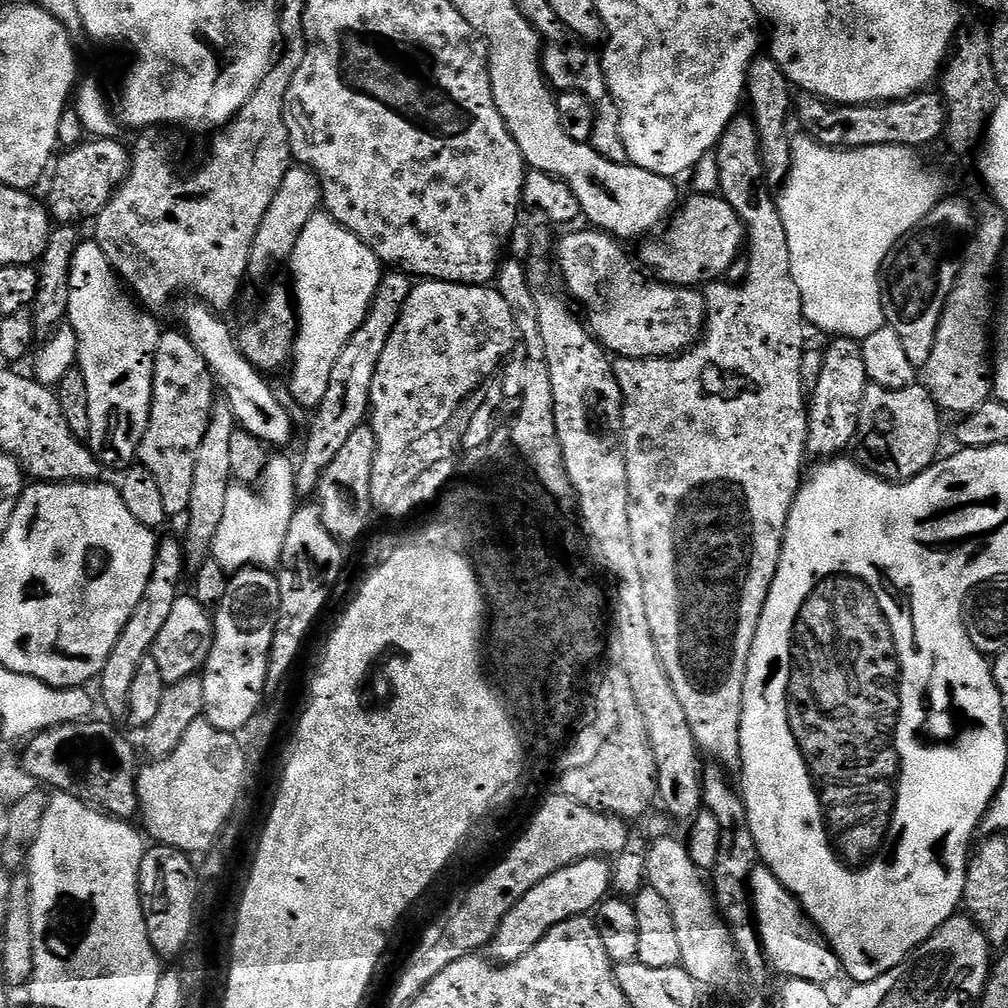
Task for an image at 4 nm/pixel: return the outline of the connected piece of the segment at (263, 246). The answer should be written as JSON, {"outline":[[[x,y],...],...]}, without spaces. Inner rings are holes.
{"outline":[[[289,168],[286,178],[282,178],[282,186],[278,186],[278,194],[274,194],[274,202],[270,202],[270,210],[266,210],[266,218],[262,218],[262,226],[258,226],[258,234],[250,250],[248,270],[253,277],[266,275],[283,260],[284,263],[291,261],[294,246],[298,246],[298,238],[302,238],[302,230],[306,230],[306,222],[321,211],[323,198],[320,179],[311,168]]]}

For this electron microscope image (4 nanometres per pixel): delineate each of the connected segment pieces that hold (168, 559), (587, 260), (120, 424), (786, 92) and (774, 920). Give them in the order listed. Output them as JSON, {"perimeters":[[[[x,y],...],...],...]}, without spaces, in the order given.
{"perimeters":[[[[168,536],[156,545],[156,557],[154,558],[154,570],[150,574],[150,582],[144,591],[144,597],[138,602],[130,622],[124,627],[124,632],[114,642],[114,650],[110,650],[110,658],[106,666],[100,671],[98,685],[100,684],[100,696],[108,707],[111,719],[124,720],[128,714],[128,699],[130,698],[130,686],[134,683],[134,674],[138,674],[138,666],[150,655],[158,633],[162,626],[166,626],[166,618],[170,618],[170,610],[174,602],[182,594],[180,583],[184,580],[184,560],[186,561],[186,548],[174,537]]],[[[599,230],[587,231],[578,233],[573,238],[572,244],[562,245],[557,252],[555,249],[554,256],[558,261],[558,272],[567,295],[574,300],[577,295],[575,303],[585,304],[589,314],[592,315],[592,324],[590,320],[592,335],[599,339],[609,353],[617,357],[628,356],[632,360],[655,360],[662,356],[678,356],[693,347],[703,337],[704,325],[708,318],[708,307],[704,301],[703,291],[696,288],[677,288],[675,284],[659,282],[647,284],[644,281],[645,273],[636,272],[635,263],[627,264],[625,245],[617,237]]],[[[95,239],[82,240],[71,259],[70,306],[66,318],[69,327],[75,330],[77,365],[85,376],[89,394],[90,424],[86,429],[86,443],[104,466],[128,466],[137,459],[152,409],[152,379],[156,377],[156,352],[162,331],[161,325],[158,326],[151,317],[153,315],[123,291],[125,289],[113,270],[112,263],[106,258],[105,251]]],[[[760,54],[748,67],[746,85],[747,103],[752,103],[750,115],[760,136],[760,161],[764,167],[764,178],[768,187],[776,190],[783,185],[788,172],[792,169],[792,136],[788,132],[788,119],[794,116],[794,86],[786,74],[776,65],[771,55]]],[[[762,862],[748,879],[748,894],[752,897],[752,913],[756,915],[756,929],[764,947],[764,956],[773,969],[781,972],[781,977],[789,980],[805,980],[825,986],[831,980],[841,979],[840,959],[811,918],[804,913],[799,900],[774,878],[774,874]]]]}

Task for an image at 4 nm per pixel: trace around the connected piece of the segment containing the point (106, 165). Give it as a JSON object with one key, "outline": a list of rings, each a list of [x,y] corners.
{"outline":[[[92,138],[69,147],[65,156],[55,161],[46,207],[57,225],[72,226],[77,223],[75,220],[94,218],[108,205],[132,166],[129,149],[124,149],[118,141],[116,138]]]}

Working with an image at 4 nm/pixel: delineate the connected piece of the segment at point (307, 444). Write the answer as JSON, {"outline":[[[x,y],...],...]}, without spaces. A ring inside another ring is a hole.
{"outline":[[[398,270],[388,273],[381,279],[379,290],[372,299],[371,310],[368,311],[362,326],[354,332],[350,342],[334,362],[334,370],[330,372],[330,386],[326,388],[326,398],[314,409],[316,416],[308,428],[308,437],[304,440],[304,453],[298,459],[296,470],[296,487],[301,493],[317,491],[320,479],[327,467],[338,458],[338,452],[345,448],[350,434],[354,430],[365,427],[370,416],[372,399],[370,390],[374,386],[374,370],[378,370],[378,361],[386,348],[386,342],[393,332],[400,317],[406,298],[412,289],[411,279]]]}

